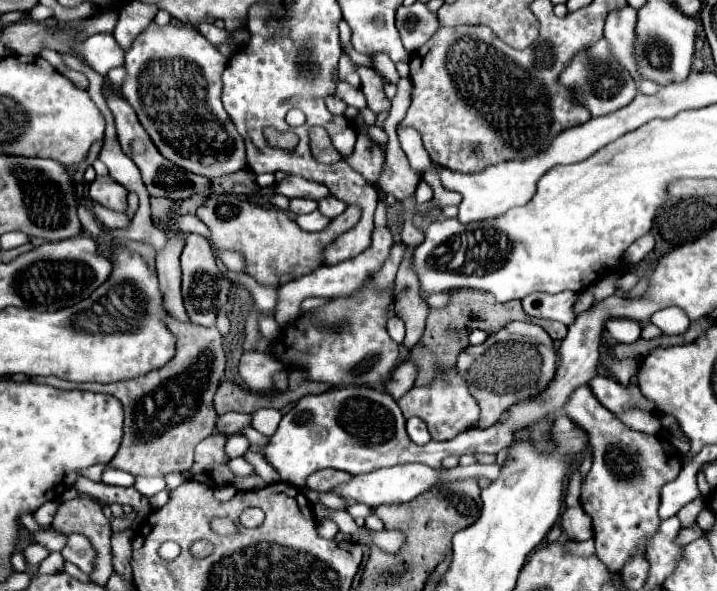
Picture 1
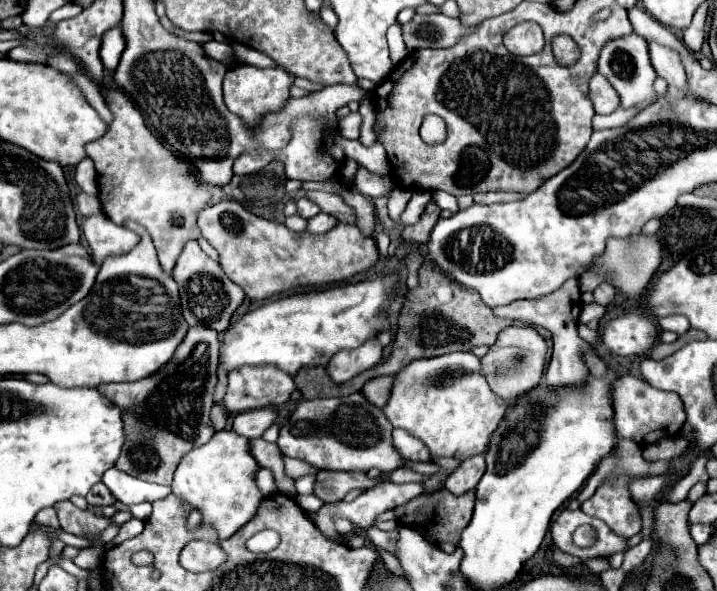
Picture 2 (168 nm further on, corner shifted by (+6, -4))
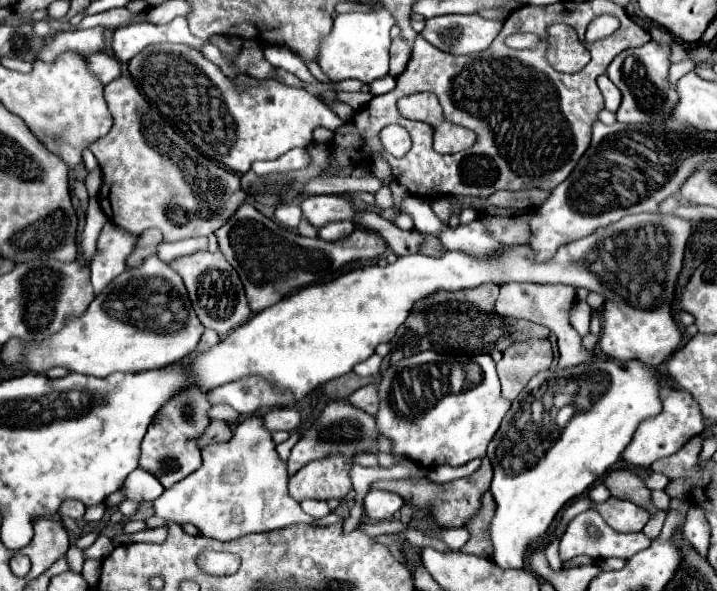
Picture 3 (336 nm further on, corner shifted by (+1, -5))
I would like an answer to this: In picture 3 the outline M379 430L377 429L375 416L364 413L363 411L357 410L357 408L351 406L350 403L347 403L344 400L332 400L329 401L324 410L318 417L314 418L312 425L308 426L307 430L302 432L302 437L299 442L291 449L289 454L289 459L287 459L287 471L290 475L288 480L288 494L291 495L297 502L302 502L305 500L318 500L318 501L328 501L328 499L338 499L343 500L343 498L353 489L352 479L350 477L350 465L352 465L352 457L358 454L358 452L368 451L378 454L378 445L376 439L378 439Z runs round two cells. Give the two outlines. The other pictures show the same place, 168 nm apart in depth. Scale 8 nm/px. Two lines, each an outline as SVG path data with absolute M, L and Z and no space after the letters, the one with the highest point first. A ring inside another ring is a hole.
M344 400L329 401L322 413L314 418L312 425L302 432L301 440L291 449L286 462L288 475L293 476L307 463L330 454L344 454L349 460L362 451L378 454L378 436L375 416L357 410Z
M330 454L307 463L288 480L288 494L297 502L343 500L353 489L349 460L344 454Z

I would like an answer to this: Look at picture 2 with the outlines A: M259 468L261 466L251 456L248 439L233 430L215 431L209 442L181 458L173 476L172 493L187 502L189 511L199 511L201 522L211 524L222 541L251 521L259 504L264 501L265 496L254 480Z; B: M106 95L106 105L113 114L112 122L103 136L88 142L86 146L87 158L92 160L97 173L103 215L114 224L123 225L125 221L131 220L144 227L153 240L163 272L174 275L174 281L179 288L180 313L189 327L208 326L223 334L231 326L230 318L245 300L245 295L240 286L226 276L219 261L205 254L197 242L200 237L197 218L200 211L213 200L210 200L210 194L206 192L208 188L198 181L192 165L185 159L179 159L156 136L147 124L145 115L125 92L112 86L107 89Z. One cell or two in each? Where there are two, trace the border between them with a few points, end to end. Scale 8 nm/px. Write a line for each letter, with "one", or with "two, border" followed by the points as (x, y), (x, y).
A: one
B: two, border (196, 239), (190, 239), (183, 246), (172, 268), (172, 273)

